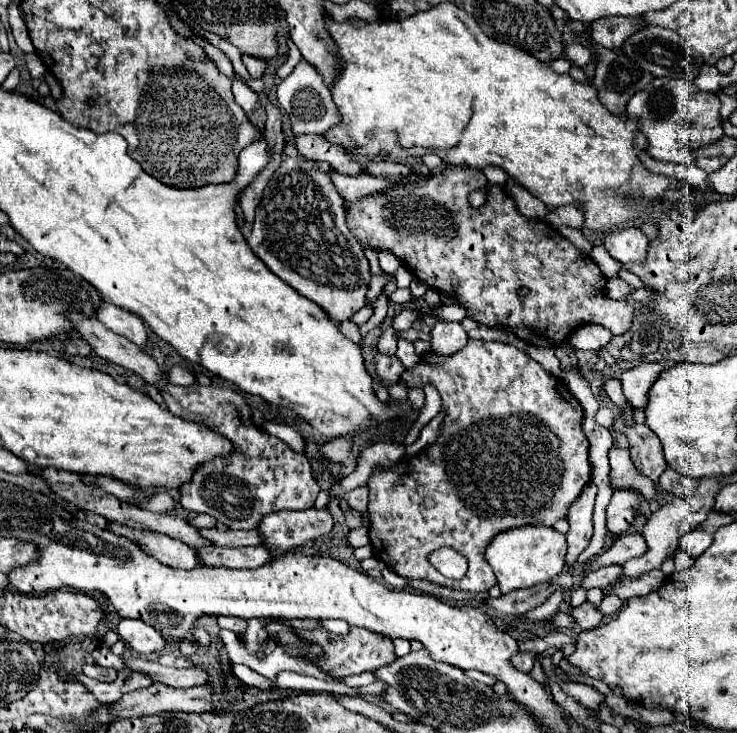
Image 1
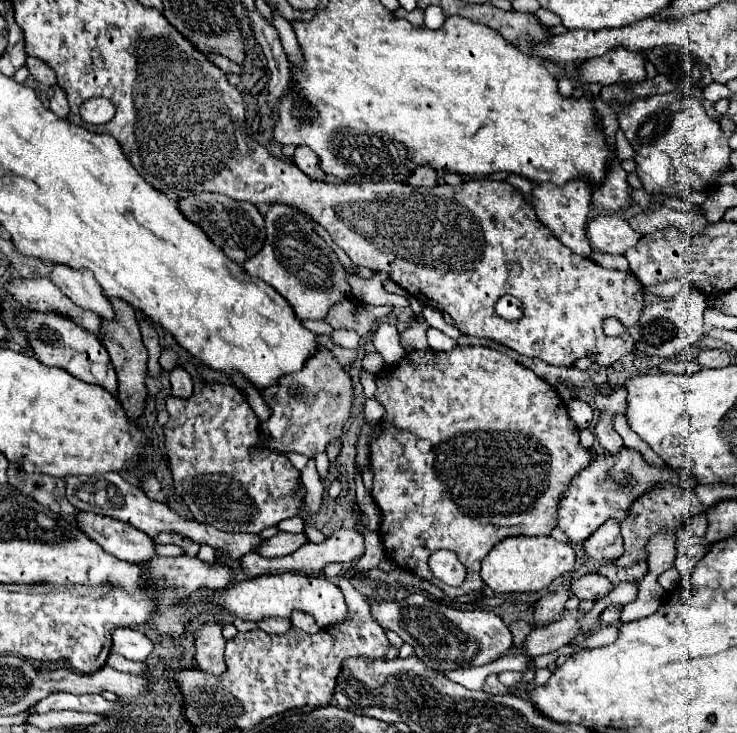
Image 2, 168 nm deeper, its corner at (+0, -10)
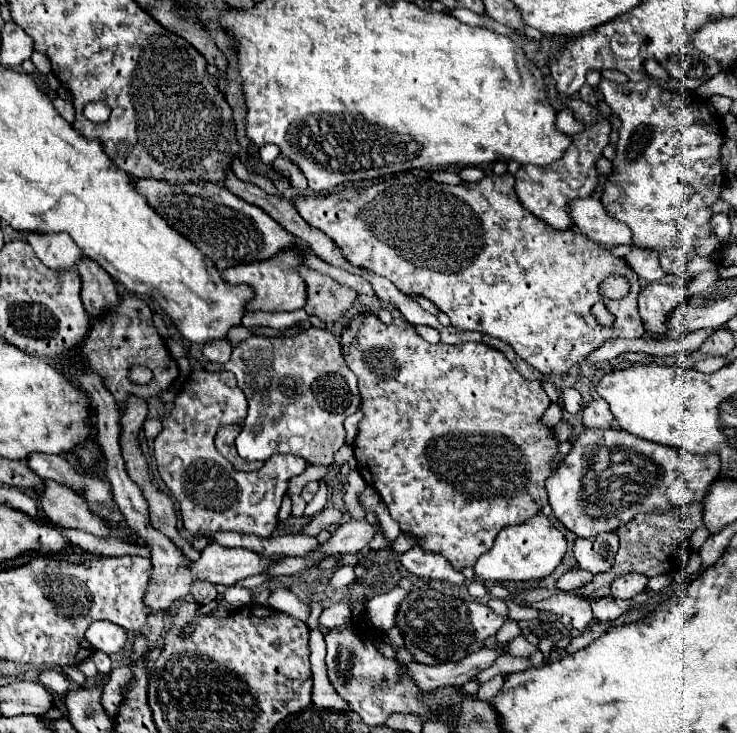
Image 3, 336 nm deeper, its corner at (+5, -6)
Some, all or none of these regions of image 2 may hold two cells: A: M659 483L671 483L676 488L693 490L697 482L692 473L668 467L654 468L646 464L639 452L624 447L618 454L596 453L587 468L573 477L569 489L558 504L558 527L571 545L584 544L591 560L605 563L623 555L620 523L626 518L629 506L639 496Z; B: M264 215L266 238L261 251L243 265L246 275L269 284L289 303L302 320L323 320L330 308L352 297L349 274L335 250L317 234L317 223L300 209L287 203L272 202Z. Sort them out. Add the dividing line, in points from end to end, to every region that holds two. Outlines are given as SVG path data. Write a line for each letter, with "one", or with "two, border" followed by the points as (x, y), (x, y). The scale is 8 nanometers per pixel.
A: two, border (619, 523), (614, 518), (607, 519), (582, 543)
B: one

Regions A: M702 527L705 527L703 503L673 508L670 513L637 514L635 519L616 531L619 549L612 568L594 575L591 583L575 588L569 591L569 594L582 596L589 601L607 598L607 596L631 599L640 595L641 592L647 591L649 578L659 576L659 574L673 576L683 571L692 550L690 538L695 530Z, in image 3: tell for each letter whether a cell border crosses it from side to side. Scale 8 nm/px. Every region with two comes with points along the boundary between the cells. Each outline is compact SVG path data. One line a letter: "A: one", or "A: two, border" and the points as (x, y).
A: two, border (648, 578), (638, 572), (624, 573), (611, 584), (611, 595)

